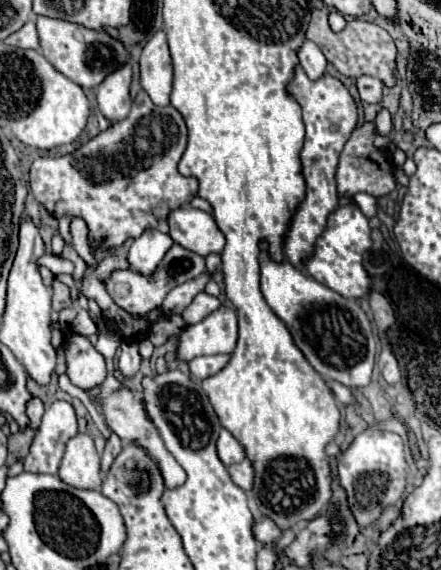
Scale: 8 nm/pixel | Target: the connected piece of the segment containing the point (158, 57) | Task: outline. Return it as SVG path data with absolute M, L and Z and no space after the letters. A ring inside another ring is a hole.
M165 30L155 32L153 38L143 46L139 64L141 64L141 86L157 106L167 106L171 94L173 66Z

